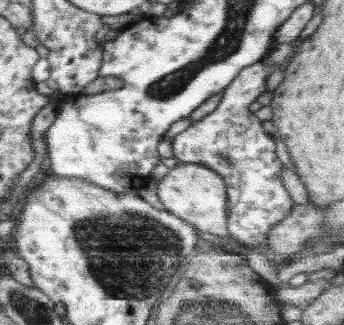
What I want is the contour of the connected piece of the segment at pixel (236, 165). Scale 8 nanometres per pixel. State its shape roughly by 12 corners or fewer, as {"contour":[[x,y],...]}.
{"contour":[[258,61],[172,140],[178,163],[226,183],[243,253],[294,202],[272,136],[248,109],[274,72]]}

